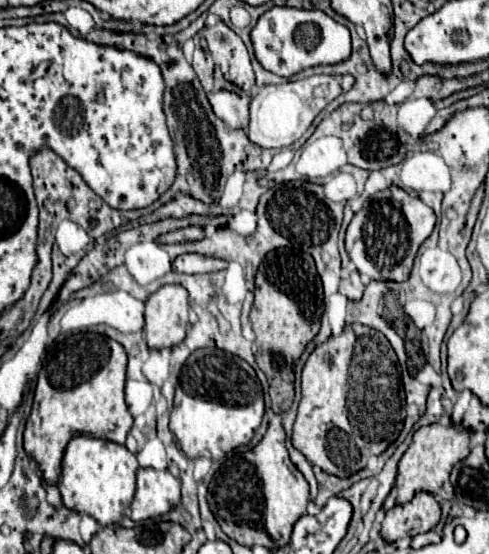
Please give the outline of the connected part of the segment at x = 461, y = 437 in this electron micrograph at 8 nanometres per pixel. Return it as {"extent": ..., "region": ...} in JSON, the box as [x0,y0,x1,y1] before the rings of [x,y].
{"extent":[394,423,470,505],"region":[[[432,423],[428,427],[420,427],[414,433],[410,447],[406,449],[406,453],[402,455],[398,463],[398,473],[396,473],[396,483],[394,483],[394,489],[396,489],[394,503],[396,505],[408,503],[418,491],[426,491],[440,499],[452,499],[454,489],[450,485],[448,475],[450,475],[450,469],[470,453],[468,443],[470,443],[470,431],[464,429],[462,425]]]}

